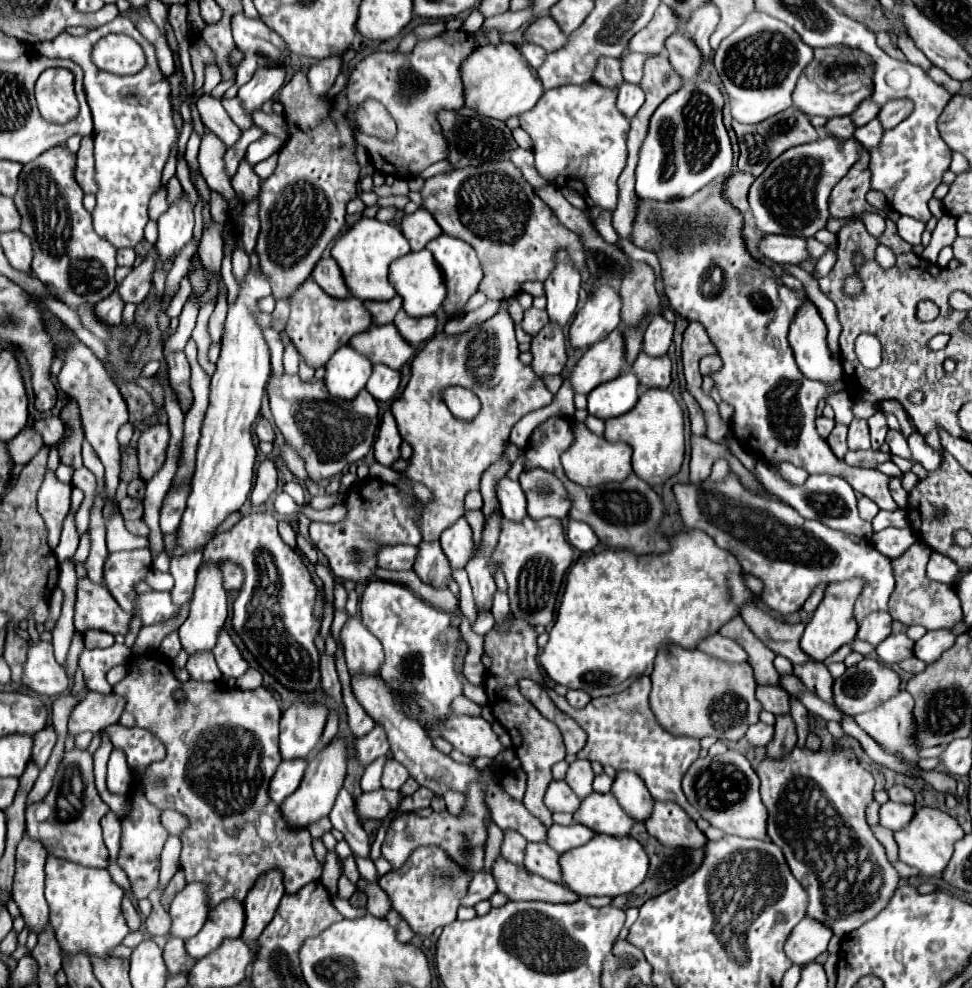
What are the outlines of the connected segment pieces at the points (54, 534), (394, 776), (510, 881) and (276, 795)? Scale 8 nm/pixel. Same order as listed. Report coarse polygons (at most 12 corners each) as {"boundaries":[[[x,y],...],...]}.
{"boundaries":[[[47,472],[37,496],[55,550],[73,486]],[[387,758],[381,786],[399,790],[409,772],[397,760]],[[503,856],[491,874],[509,900],[571,904],[581,896]],[[283,760],[269,796],[281,804],[303,778],[307,760]]]}

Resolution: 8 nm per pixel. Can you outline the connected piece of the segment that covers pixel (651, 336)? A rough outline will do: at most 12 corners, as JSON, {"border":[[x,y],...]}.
{"border":[[663,314],[647,328],[645,352],[667,354],[673,342],[675,324]]}

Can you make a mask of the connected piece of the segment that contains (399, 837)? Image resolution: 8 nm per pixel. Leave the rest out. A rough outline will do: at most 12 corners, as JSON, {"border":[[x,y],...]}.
{"border":[[483,782],[461,816],[397,818],[381,854],[399,868],[417,846],[437,844],[465,870],[483,868]]}

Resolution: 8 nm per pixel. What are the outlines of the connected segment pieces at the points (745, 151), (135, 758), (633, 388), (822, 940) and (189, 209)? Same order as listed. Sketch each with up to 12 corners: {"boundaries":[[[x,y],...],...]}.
{"boundaries":[[[787,108],[759,124],[733,122],[741,172],[819,138],[809,116]],[[111,724],[113,746],[127,754],[133,776],[165,758],[163,744],[147,730]],[[631,370],[589,394],[589,414],[607,420],[629,412],[639,398]],[[805,916],[785,942],[797,966],[827,950],[833,932]],[[183,192],[159,218],[159,266],[193,236],[193,206]]]}

